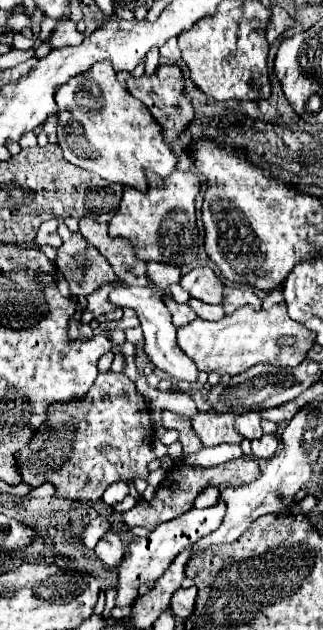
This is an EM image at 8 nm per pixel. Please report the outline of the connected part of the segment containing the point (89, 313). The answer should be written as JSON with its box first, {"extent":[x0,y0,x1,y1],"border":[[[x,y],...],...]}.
{"extent":[81,286,115,324],"border":[[[103,286],[103,288],[97,288],[97,292],[93,292],[93,294],[89,294],[87,296],[87,306],[85,306],[85,310],[83,310],[83,316],[81,316],[81,322],[83,324],[89,324],[93,318],[97,318],[97,316],[101,316],[101,314],[107,314],[107,312],[111,312],[115,306],[111,304],[107,304],[107,294],[109,294],[109,290],[111,290],[111,286]]]}

